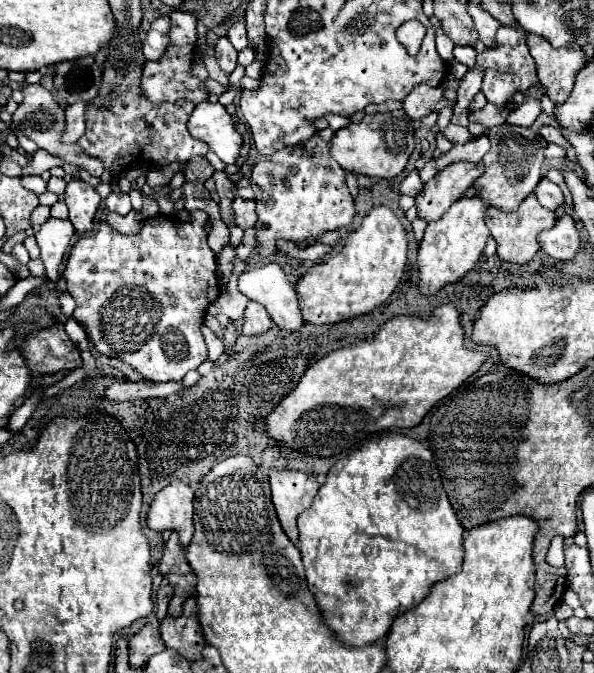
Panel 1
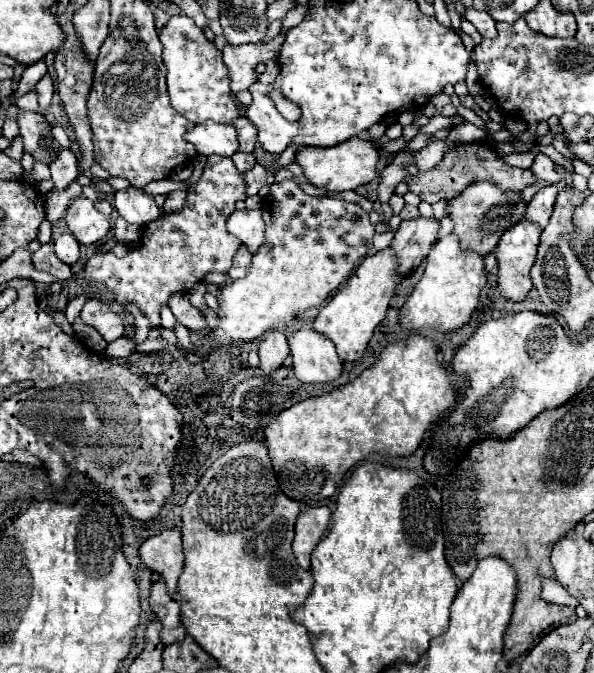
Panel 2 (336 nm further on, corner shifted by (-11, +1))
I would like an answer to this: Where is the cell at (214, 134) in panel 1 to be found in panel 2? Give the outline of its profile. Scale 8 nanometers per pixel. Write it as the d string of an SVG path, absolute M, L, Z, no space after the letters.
M208 120L196 124L184 138L196 146L198 154L204 156L232 156L238 150L236 128L232 124L218 124L214 120Z

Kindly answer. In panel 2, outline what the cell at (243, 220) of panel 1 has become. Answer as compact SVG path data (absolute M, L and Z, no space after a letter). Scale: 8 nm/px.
M236 210L228 218L228 232L254 254L264 244L264 220L260 210Z

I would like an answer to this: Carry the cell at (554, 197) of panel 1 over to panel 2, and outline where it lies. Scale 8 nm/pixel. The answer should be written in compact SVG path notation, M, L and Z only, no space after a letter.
M552 184L552 186L542 188L542 190L530 200L524 218L530 220L530 222L540 224L540 226L544 228L544 226L548 224L548 220L550 220L550 214L552 214L552 208L554 208L554 198L556 198L560 186L562 186L562 184Z

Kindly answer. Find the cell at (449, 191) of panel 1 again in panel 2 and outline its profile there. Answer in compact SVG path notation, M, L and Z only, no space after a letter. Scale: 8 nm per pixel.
M412 218L404 220L396 230L392 248L400 262L400 274L410 274L420 266L420 262L428 256L430 248L436 244L436 234L440 230L440 222L432 218Z

